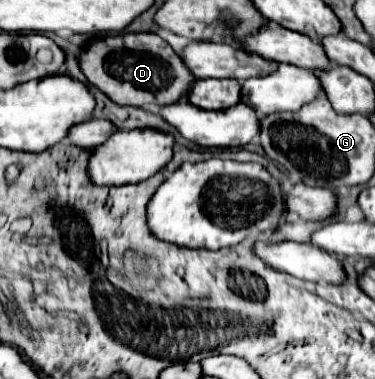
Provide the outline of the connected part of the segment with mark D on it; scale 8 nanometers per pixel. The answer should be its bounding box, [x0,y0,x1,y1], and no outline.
[79,32,195,106]

